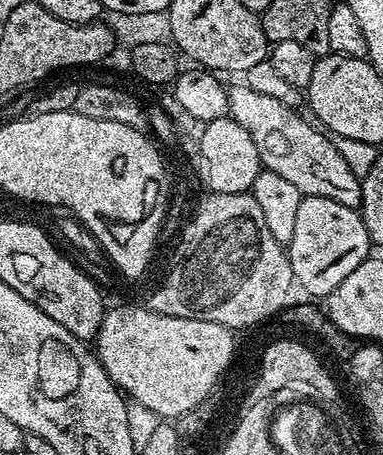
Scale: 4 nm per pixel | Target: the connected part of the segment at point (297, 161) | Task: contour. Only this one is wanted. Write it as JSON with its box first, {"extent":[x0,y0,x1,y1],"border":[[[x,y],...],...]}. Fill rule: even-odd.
{"extent":[228,83,363,208],"border":[[[246,83],[228,88],[228,114],[250,133],[257,148],[260,166],[290,181],[301,194],[329,197],[346,207],[358,208],[363,189],[362,180],[342,160],[330,136],[299,115],[299,111],[283,102],[249,89]]]}

